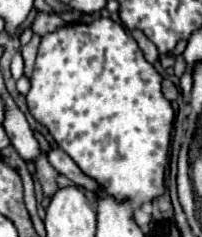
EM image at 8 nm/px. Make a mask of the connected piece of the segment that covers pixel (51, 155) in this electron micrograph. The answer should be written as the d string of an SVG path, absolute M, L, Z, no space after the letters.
M55 148L51 152L47 152L47 158L51 162L51 166L55 170L59 170L63 176L67 176L69 180L73 180L77 186L89 190L89 192L99 192L101 186L99 182L95 182L93 178L87 178L87 174L83 174L79 170L79 166L73 162L73 158L69 154L65 154L61 148Z

